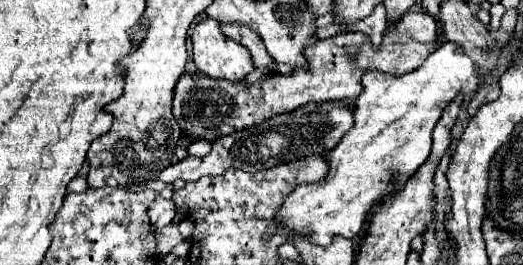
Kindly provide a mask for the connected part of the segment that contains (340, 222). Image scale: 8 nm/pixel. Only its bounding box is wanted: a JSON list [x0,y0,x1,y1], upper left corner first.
[277,43,487,245]

